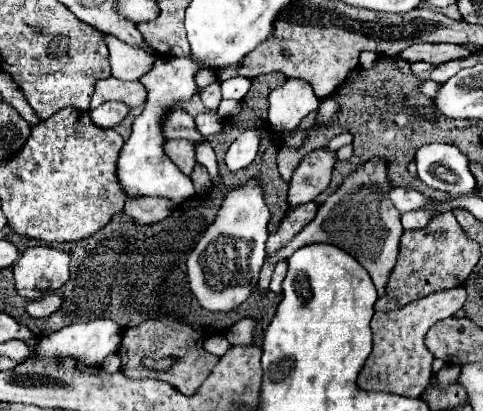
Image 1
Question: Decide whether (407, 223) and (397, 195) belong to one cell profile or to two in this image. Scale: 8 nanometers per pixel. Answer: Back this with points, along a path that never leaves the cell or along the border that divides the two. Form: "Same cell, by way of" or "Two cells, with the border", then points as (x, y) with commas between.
Two cells, with the border (401, 214), (405, 214), (406, 212), (413, 212), (414, 210), (421, 210), (422, 208), (427, 207), (427, 205), (434, 204)

